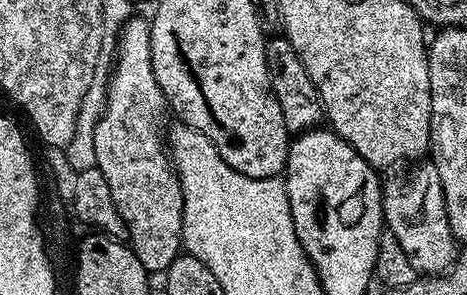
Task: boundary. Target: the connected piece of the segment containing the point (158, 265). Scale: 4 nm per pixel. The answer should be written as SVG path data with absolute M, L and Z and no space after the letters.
M136 16L130 17L128 21L124 23L123 31L125 32L121 36L121 43L117 46L117 67L113 70L113 79L107 82L107 99L104 104L104 110L101 117L98 119L97 127L93 129L93 156L95 159L96 169L103 172L103 176L107 176L107 185L111 188L111 196L115 200L115 204L119 208L119 212L123 216L123 220L127 224L129 229L129 242L131 243L131 249L139 260L139 264L143 264L143 268L150 275L160 275L162 272L169 269L173 265L173 261L176 260L178 254L183 250L183 231L185 229L185 201L183 200L183 192L181 191L181 181L177 179L177 171L171 161L170 155L167 153L167 142L161 139L161 134L157 131L157 125L161 122L161 109L166 109L167 103L165 97L161 95L161 89L159 84L155 80L155 72L153 71L153 65L151 64L151 32L149 31L150 19L136 18Z

